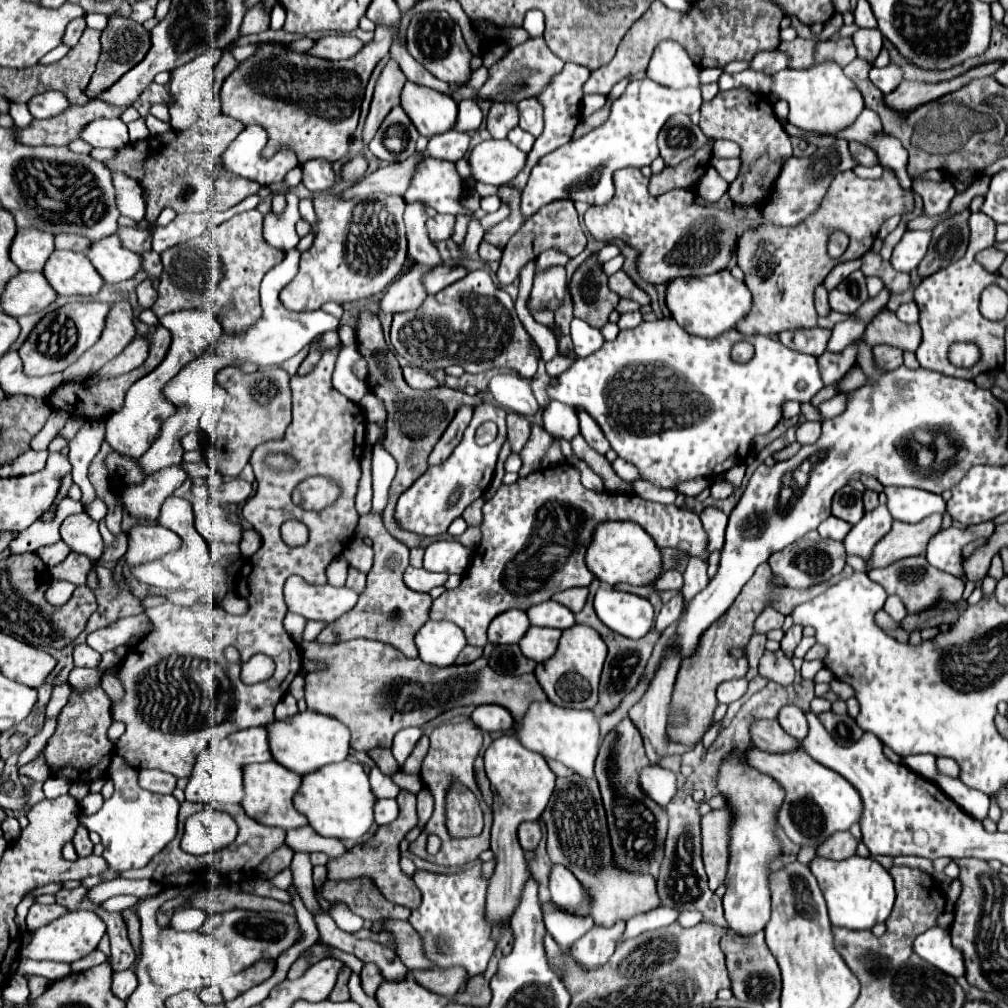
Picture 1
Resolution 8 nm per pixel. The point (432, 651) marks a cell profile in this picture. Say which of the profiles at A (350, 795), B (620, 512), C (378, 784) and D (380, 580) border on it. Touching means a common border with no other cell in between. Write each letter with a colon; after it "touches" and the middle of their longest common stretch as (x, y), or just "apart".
A: apart
B: touches (454, 624)
C: apart
D: touches (414, 638)

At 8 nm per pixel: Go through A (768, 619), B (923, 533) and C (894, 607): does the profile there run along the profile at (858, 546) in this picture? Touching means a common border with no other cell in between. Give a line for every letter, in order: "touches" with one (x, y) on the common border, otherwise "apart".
A: apart
B: touches (880, 539)
C: apart

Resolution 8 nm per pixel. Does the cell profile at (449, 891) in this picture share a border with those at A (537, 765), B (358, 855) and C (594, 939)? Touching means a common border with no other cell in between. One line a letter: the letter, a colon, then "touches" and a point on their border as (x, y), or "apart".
A: touches (485, 904)
B: touches (419, 891)
C: apart

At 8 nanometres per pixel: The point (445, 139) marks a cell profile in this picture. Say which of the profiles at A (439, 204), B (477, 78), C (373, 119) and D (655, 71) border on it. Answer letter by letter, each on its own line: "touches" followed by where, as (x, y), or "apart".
A: touches (439, 158)
B: apart
C: apart
D: apart

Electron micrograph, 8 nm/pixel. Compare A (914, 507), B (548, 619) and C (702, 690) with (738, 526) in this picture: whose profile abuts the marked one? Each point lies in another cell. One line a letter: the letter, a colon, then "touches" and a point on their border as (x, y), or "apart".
A: touches (929, 491)
B: apart
C: touches (726, 609)

